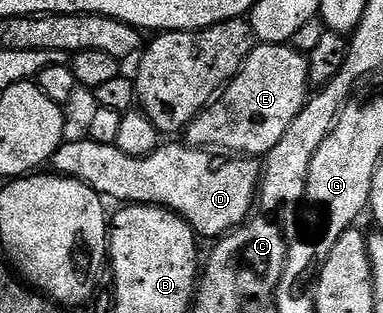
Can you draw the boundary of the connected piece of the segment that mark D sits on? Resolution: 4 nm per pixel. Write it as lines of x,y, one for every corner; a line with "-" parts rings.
68,139
60,146
59,151
52,156
50,169
51,172
59,176
85,181
101,197
105,199
113,197
114,200
120,201
116,203
158,205
162,209
171,209
201,238
219,239
248,220
256,204
262,165
259,160
249,159
244,155
236,155
228,159
232,161
228,161
216,169
216,161
212,157
215,156
210,155
209,150
197,149
195,145
187,143
181,143
181,145
161,143
147,157
135,157
134,155
126,155
117,145
94,143
87,139
81,139
81,141

